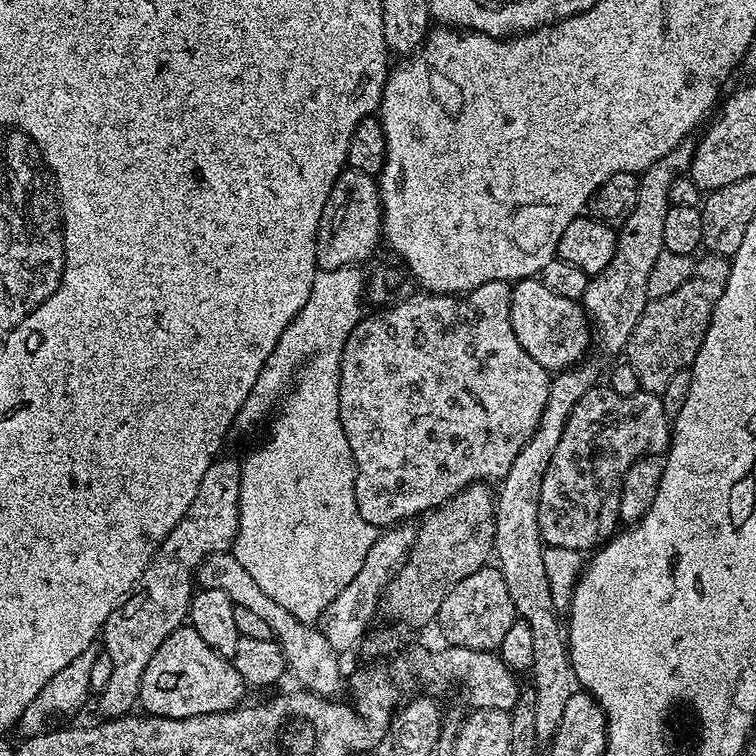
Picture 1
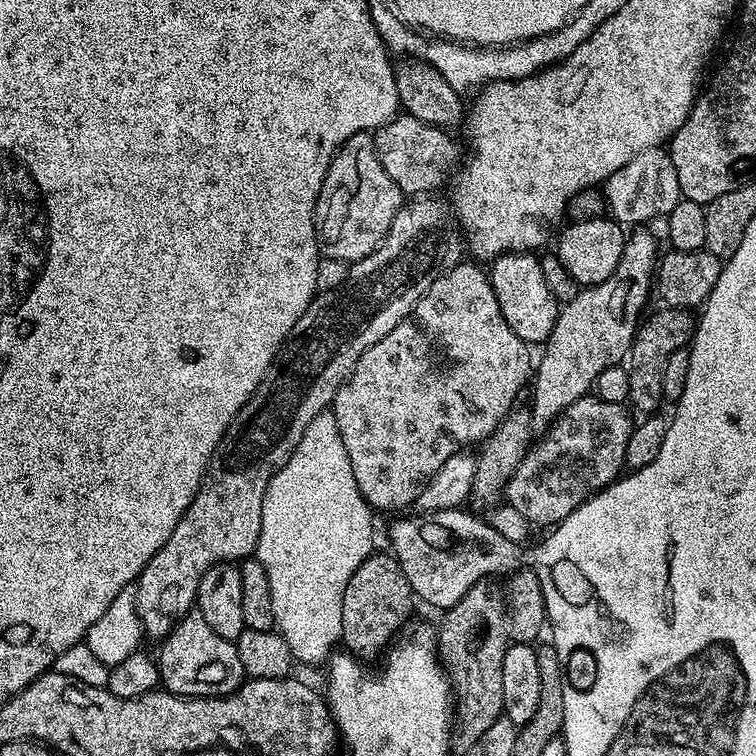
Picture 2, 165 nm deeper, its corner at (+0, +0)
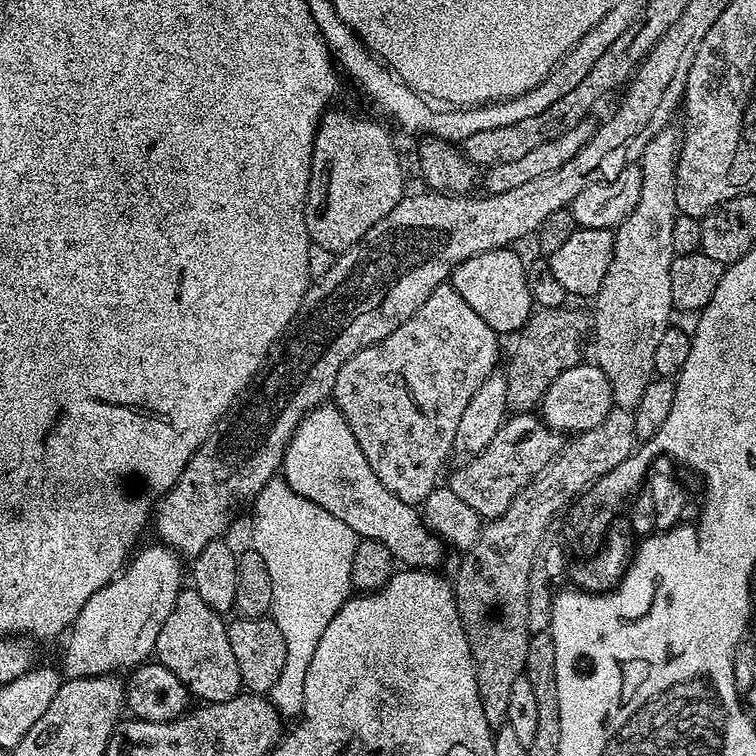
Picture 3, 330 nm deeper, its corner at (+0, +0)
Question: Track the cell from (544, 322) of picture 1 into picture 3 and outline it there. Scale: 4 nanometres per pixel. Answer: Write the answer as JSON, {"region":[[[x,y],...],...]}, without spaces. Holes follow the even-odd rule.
{"region":[[[511,247],[495,248],[486,254],[466,258],[466,262],[458,265],[450,277],[452,288],[466,298],[470,310],[474,310],[474,314],[478,314],[478,318],[482,318],[482,322],[497,334],[519,332],[534,311],[530,286],[526,282],[526,260],[512,251],[516,250]]]}

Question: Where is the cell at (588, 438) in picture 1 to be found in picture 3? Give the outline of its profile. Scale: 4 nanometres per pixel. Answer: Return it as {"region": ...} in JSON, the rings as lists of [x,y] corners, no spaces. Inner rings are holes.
{"region":[[[512,414],[504,421],[504,425],[494,434],[494,442],[486,446],[486,450],[475,453],[465,468],[456,468],[452,477],[446,480],[446,486],[471,506],[485,521],[497,520],[506,510],[510,510],[510,502],[537,474],[551,464],[562,447],[561,433],[544,423],[536,414]]]}

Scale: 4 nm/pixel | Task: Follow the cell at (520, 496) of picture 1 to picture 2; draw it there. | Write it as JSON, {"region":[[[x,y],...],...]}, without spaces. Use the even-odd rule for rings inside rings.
{"region":[[[636,230],[627,237],[622,250],[622,258],[618,258],[618,266],[606,282],[589,284],[581,287],[574,299],[563,305],[557,311],[554,330],[544,341],[542,351],[538,356],[538,363],[534,368],[534,375],[530,380],[530,392],[532,388],[532,413],[533,433],[543,434],[548,431],[550,425],[556,421],[564,411],[574,402],[578,402],[584,396],[589,395],[596,387],[598,374],[607,368],[615,368],[627,357],[631,350],[632,340],[636,336],[638,323],[642,315],[640,311],[648,304],[648,291],[654,288],[654,271],[658,266],[658,251],[656,252],[656,240],[648,230]]]}

